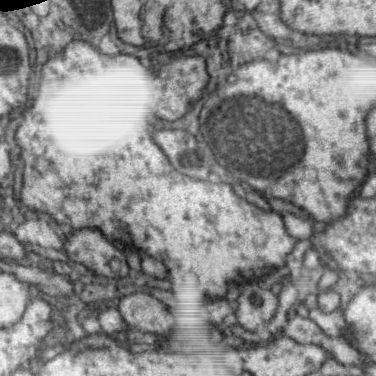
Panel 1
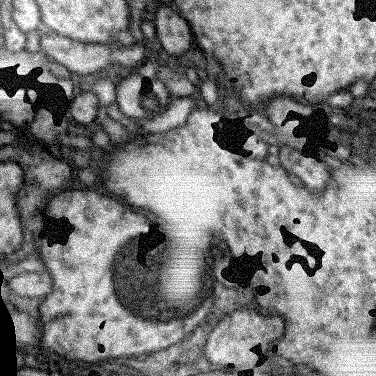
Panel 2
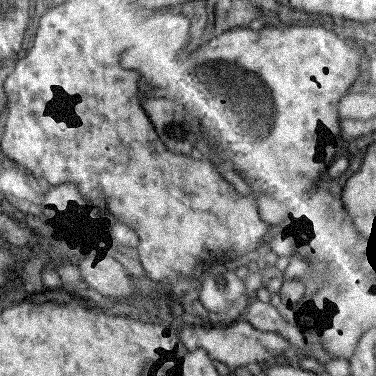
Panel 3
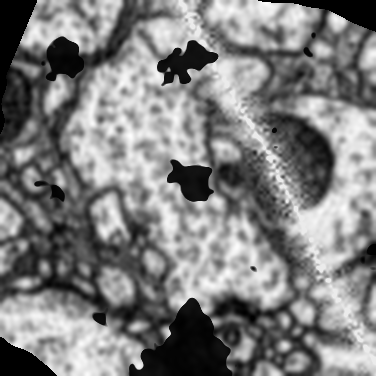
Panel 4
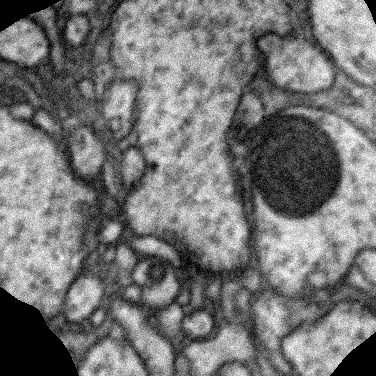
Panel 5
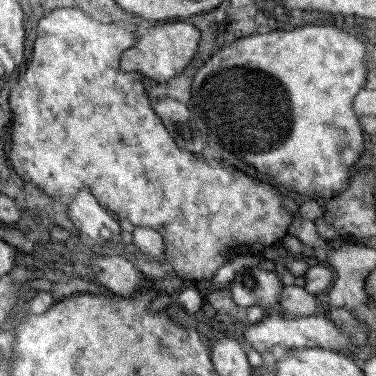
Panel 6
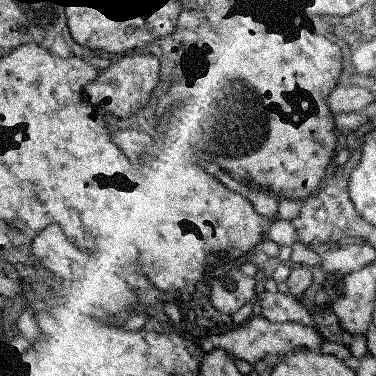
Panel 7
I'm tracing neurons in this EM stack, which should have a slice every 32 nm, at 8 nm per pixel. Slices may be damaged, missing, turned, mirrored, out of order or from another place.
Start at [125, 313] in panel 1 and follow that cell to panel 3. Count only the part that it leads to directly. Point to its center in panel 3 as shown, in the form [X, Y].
[104, 273]

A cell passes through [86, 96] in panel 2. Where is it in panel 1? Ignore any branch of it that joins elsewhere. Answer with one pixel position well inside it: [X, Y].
[329, 300]

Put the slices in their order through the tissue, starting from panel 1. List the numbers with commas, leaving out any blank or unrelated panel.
1, 3, 7, 4, 6, 5, 2

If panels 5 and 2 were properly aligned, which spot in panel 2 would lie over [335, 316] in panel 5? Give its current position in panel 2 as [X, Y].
[12, 225]

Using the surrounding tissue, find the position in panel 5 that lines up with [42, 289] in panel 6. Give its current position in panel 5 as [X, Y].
[32, 104]

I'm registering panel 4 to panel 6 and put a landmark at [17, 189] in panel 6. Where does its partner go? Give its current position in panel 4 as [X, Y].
[52, 166]

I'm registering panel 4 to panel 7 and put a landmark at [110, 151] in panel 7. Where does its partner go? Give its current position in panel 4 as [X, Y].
[200, 149]

